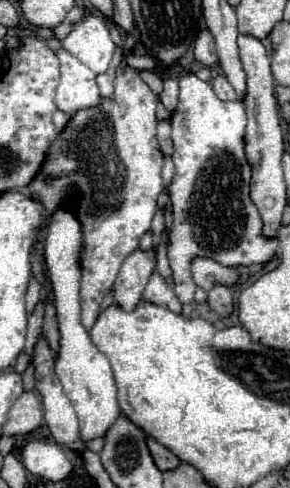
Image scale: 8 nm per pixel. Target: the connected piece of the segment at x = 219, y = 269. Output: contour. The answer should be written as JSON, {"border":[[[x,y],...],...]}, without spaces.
{"border":[[[199,258],[199,260],[193,260],[193,266],[191,266],[191,272],[193,272],[193,280],[197,286],[201,286],[205,292],[209,292],[215,284],[223,284],[227,288],[235,286],[241,278],[241,274],[237,272],[237,268],[231,268],[231,266],[223,266],[215,260],[207,260],[207,258]]]}

